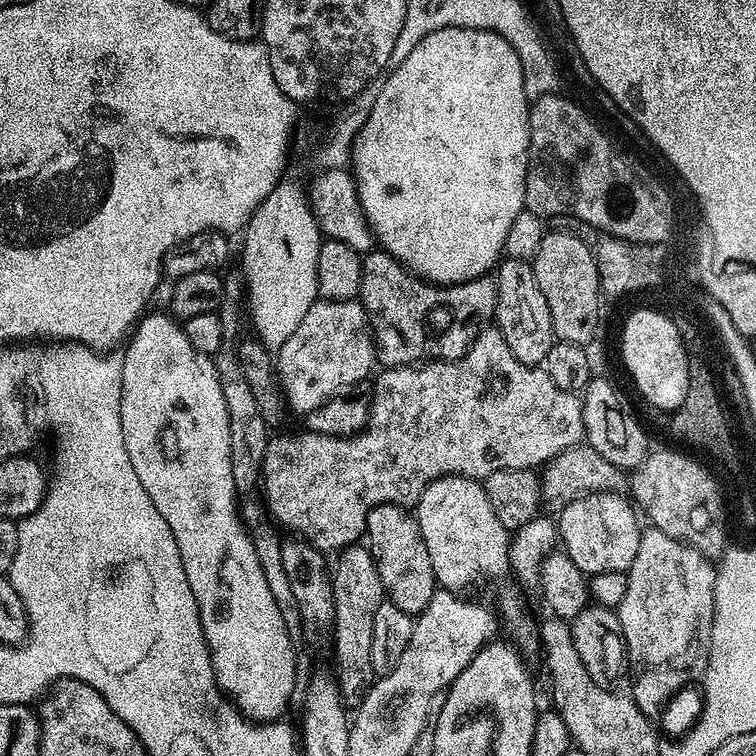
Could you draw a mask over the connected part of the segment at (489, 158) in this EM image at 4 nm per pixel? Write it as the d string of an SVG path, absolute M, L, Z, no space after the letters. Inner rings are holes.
M443 28L434 30L434 34L426 34L426 38L422 38L422 42L414 46L414 50L410 50L410 55L383 77L378 102L374 102L374 110L370 110L370 118L366 118L362 130L356 135L356 141L352 143L350 168L356 177L360 205L364 211L364 217L368 220L375 243L383 251L390 253L399 264L404 265L413 276L426 280L429 284L441 286L461 284L479 276L489 275L505 255L504 243L510 225L513 224L514 218L518 218L520 212L525 211L529 107L530 101L524 89L522 62L514 46L510 46L506 38L502 38L496 32L477 28Z

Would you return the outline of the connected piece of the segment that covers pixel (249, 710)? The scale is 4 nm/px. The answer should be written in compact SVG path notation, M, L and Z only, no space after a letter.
M156 312L153 316L145 315L133 327L127 337L128 349L122 352L122 438L126 442L126 454L130 454L130 466L134 466L134 474L138 474L138 482L150 494L150 502L154 502L154 510L166 518L170 530L174 534L174 542L178 542L178 554L182 558L182 570L186 570L186 578L190 582L190 590L194 594L194 602L198 602L198 614L202 622L202 634L208 643L210 658L216 675L216 685L223 690L225 696L236 706L237 712L257 722L276 722L288 708L292 695L297 691L294 686L296 673L297 649L290 642L290 634L286 634L286 622L282 622L282 614L278 610L278 602L274 602L274 594L270 594L270 586L266 586L266 574L262 574L262 566L258 566L258 554L254 554L252 537L249 536L238 511L238 497L234 486L234 474L230 470L230 418L226 418L226 398L222 398L222 386L218 383L216 361L211 356L202 354L190 346L190 338L186 338L183 327L171 315Z

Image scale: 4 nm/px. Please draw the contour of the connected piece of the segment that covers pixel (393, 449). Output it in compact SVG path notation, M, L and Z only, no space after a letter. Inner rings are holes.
M488 326L481 330L476 336L475 342L470 346L470 350L461 360L425 362L419 366L406 368L384 368L381 373L380 377L378 377L379 375L375 377L376 385L373 386L372 392L370 391L372 409L368 415L368 425L363 432L354 436L323 436L317 432L300 430L297 436L273 435L266 446L266 458L260 471L260 479L262 481L262 503L267 515L275 523L277 520L286 531L292 532L288 534L312 545L323 554L330 554L332 551L335 553L337 550L355 545L359 541L356 539L359 536L361 539L365 535L366 518L372 508L377 508L379 504L396 504L399 508L411 509L419 502L425 486L438 478L465 476L471 480L483 482L487 476L498 470L514 470L515 468L536 470L568 448L575 448L584 440L584 423L580 409L581 397L574 392L558 390L558 386L554 386L554 382L550 382L543 367L518 362L510 354L510 348L506 346L506 338L502 338L499 328L495 326Z

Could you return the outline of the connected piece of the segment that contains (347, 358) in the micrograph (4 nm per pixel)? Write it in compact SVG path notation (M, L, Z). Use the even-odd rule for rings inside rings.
M317 299L316 303L306 310L306 318L298 325L298 330L286 338L286 342L275 353L274 367L280 381L280 387L284 393L287 407L299 414L306 414L322 402L333 400L336 396L342 396L353 391L355 384L360 384L368 375L371 377L372 363L378 360L375 343L372 339L372 329L368 327L368 315L364 313L364 307L359 299L355 300L326 300Z

